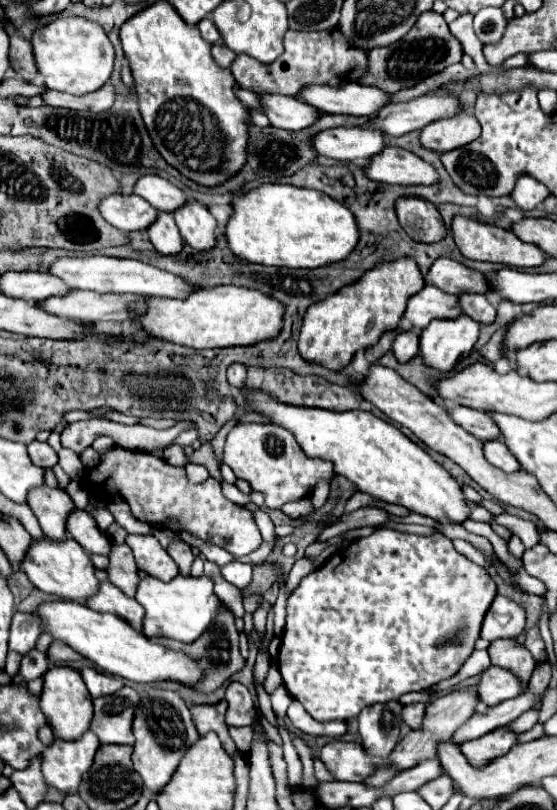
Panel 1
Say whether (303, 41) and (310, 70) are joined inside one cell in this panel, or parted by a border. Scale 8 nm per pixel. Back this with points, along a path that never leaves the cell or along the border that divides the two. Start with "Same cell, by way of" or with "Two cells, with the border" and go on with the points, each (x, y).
Same cell, by way of (299, 58)

